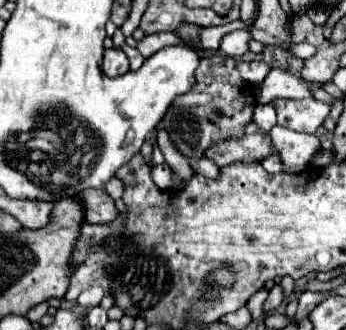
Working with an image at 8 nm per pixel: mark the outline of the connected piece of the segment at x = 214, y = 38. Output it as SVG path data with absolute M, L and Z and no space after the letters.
M234 21L234 23L228 23L228 25L222 25L222 27L210 27L210 29L200 29L198 33L198 39L200 39L200 47L202 49L212 49L212 51L218 51L220 49L220 41L224 37L224 33L230 33L230 31L236 31L236 29L248 29L250 31L252 23L244 23L244 21Z

